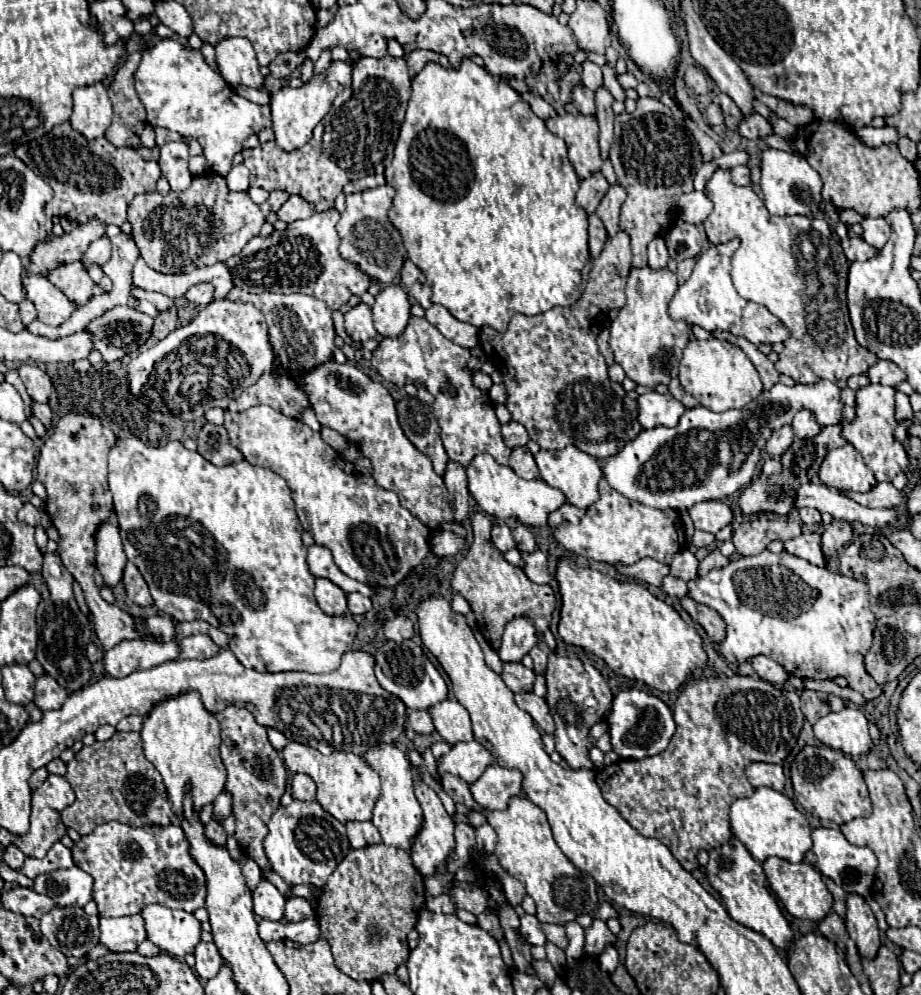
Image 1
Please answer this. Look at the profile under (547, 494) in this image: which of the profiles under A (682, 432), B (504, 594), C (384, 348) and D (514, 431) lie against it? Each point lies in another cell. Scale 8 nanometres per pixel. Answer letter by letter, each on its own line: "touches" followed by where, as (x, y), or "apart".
A: apart
B: touches (488, 515)
C: touches (489, 455)
D: apart

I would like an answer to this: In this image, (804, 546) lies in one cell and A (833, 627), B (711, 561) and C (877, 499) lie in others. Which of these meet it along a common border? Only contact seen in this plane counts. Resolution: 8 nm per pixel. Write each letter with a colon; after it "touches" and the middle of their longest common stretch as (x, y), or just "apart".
A: touches (804, 559)
B: apart
C: apart

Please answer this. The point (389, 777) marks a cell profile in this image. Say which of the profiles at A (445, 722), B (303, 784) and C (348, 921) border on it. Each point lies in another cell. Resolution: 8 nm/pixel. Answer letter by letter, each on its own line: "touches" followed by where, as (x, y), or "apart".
A: apart
B: apart
C: touches (396, 847)

